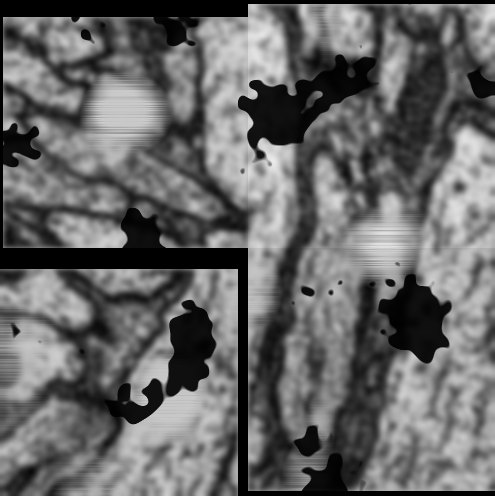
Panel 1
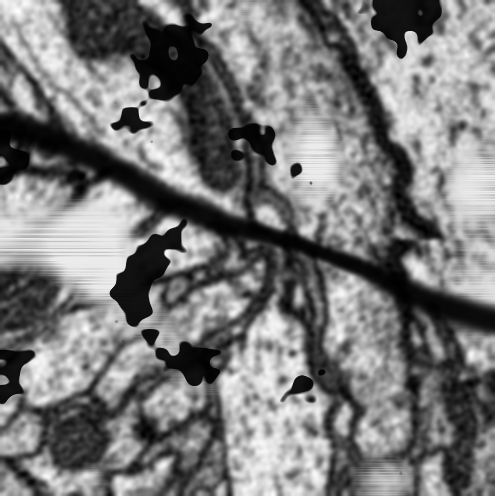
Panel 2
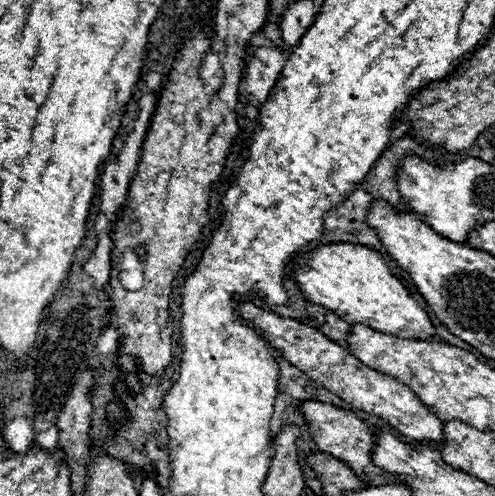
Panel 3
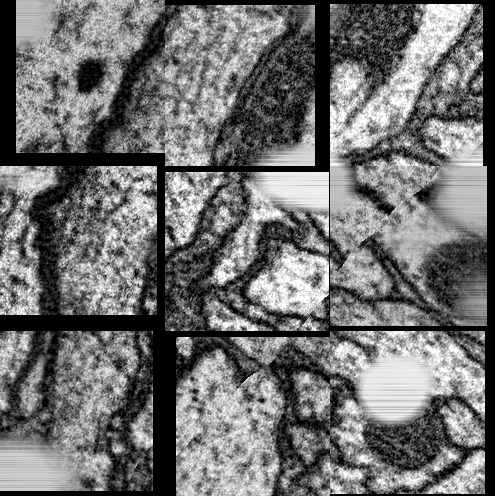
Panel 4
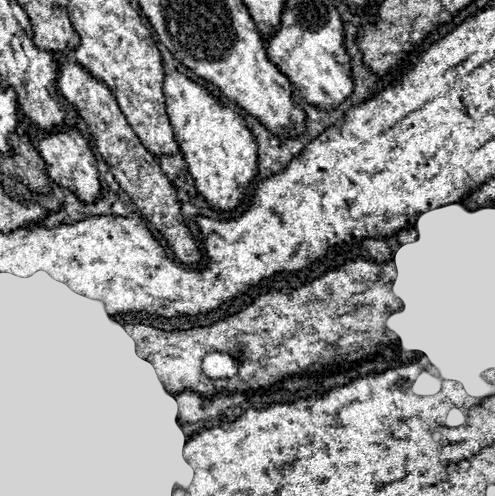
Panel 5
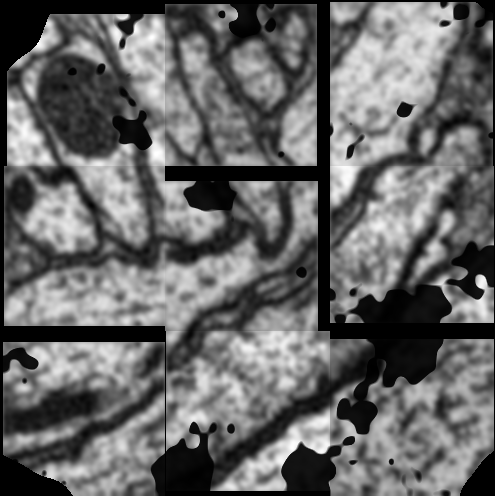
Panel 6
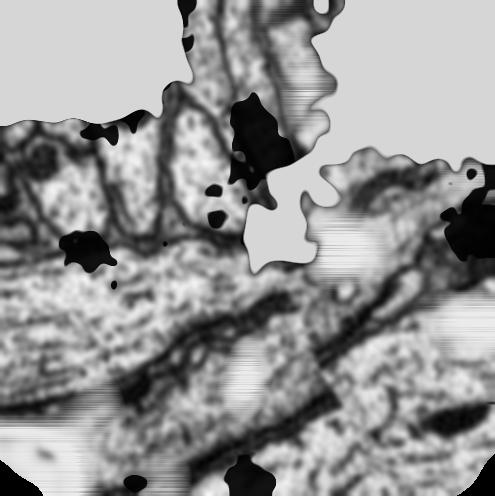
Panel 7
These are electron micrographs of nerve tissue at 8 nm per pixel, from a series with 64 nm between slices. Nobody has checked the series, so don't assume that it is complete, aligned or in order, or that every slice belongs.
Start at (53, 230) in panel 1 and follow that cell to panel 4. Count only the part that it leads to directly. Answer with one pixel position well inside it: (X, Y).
(291, 282)

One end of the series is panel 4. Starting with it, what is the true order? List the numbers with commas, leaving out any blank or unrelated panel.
4, 2, 6, 7, 5, 3, 1

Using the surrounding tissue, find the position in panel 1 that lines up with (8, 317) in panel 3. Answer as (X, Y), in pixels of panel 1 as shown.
(478, 137)

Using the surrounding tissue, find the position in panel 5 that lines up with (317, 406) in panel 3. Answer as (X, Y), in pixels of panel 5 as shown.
(90, 175)

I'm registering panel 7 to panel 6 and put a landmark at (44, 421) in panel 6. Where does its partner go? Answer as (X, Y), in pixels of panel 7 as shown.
(22, 382)

